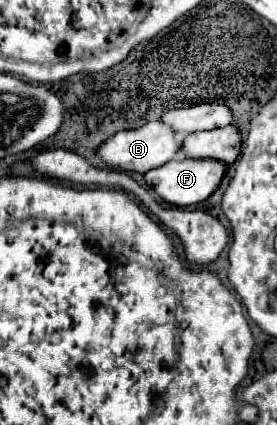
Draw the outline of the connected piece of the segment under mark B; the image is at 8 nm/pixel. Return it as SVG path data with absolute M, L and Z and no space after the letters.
M151 121L143 127L137 129L127 129L127 131L119 131L113 137L109 137L109 141L103 141L103 145L97 147L97 157L111 169L119 169L119 171L133 171L133 173L147 173L149 169L161 167L167 161L171 161L173 157L177 157L177 151L181 147L181 141L185 139L183 133L175 133L171 127L159 123L159 121Z

